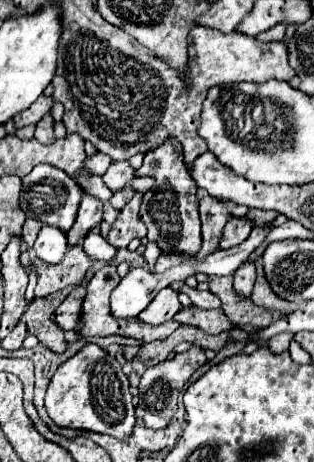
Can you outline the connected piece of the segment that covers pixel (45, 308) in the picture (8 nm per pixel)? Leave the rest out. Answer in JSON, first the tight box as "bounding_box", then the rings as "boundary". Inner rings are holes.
{"bounding_box":[24,288,72,354],"boundary":[[[64,288],[56,294],[44,296],[44,298],[34,298],[26,312],[24,312],[24,322],[28,328],[28,334],[34,334],[40,344],[44,344],[48,350],[62,354],[66,350],[66,340],[64,340],[64,332],[52,322],[52,314],[54,310],[64,302],[64,298],[68,296],[72,288]]]}

